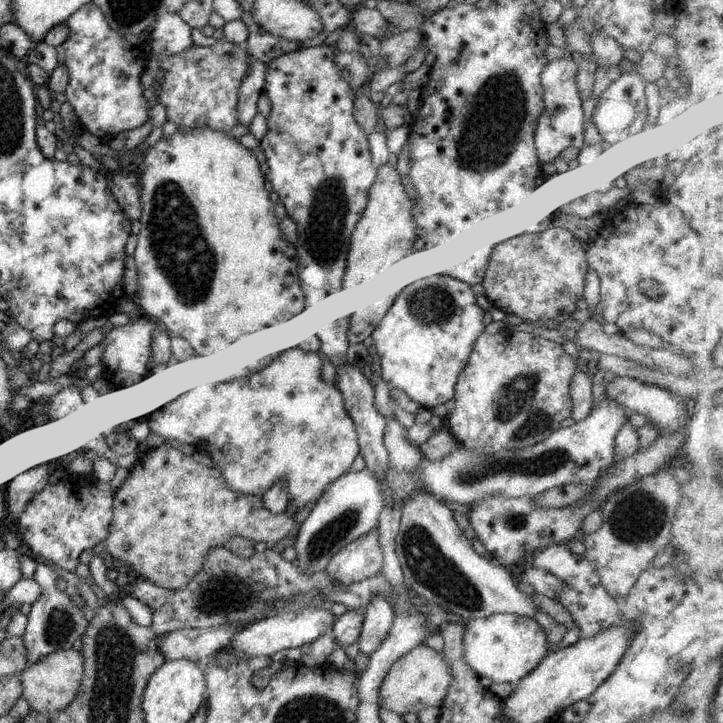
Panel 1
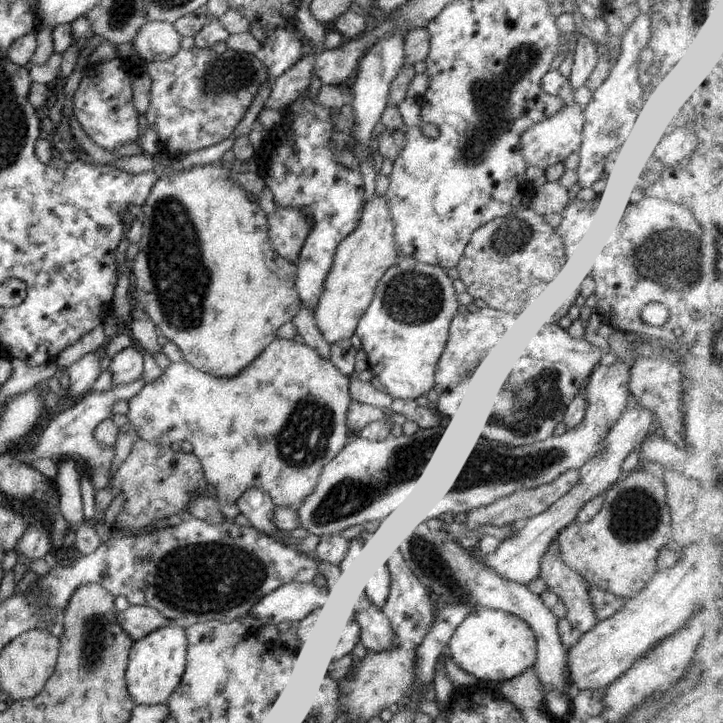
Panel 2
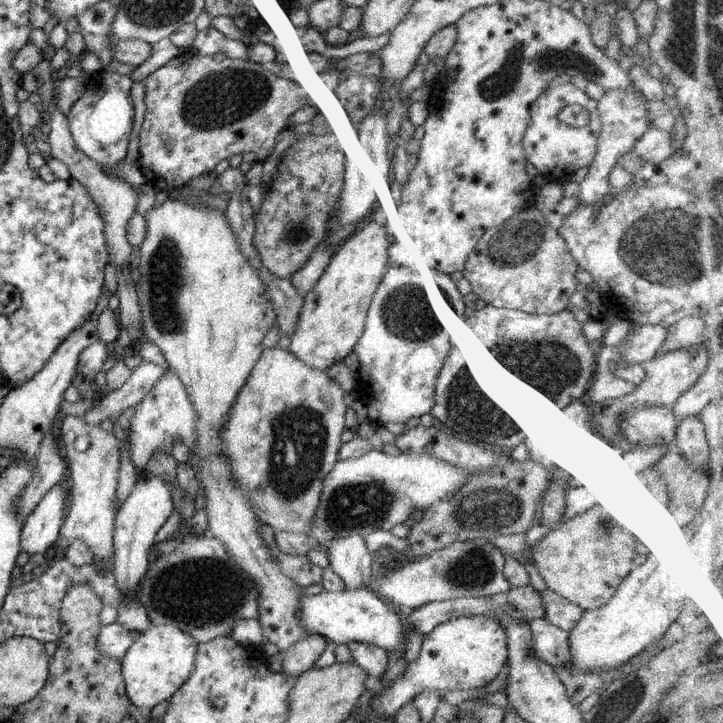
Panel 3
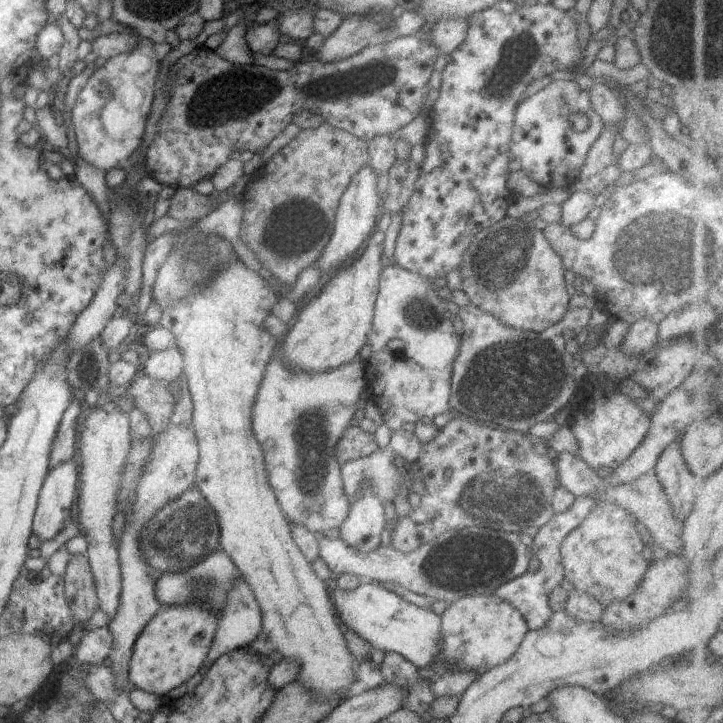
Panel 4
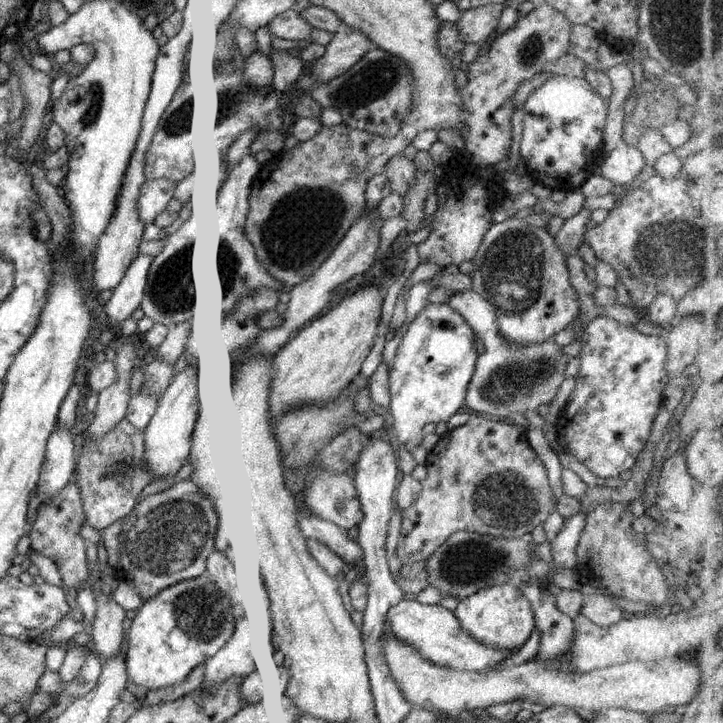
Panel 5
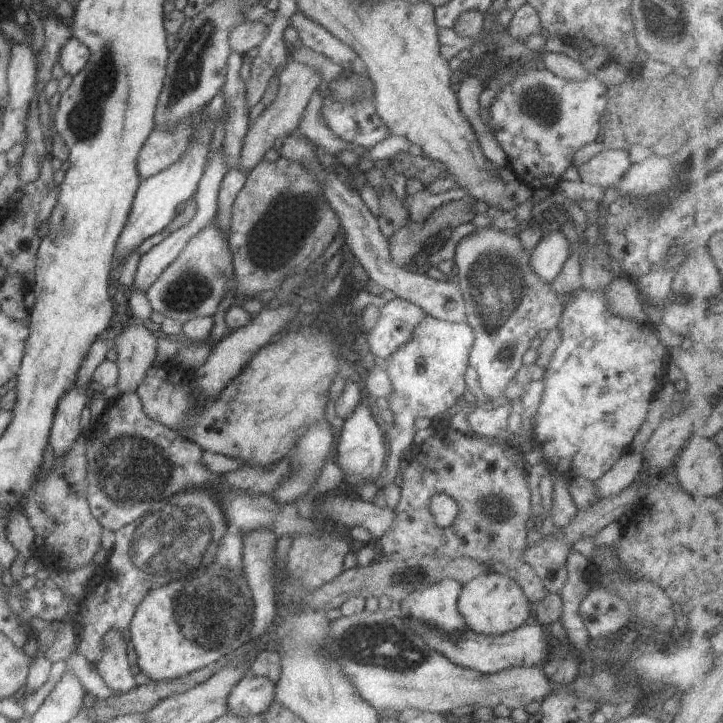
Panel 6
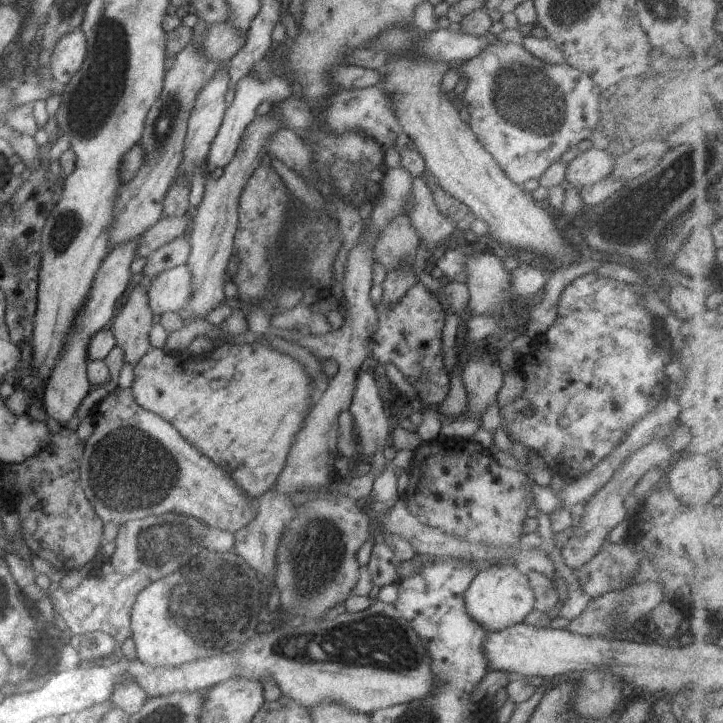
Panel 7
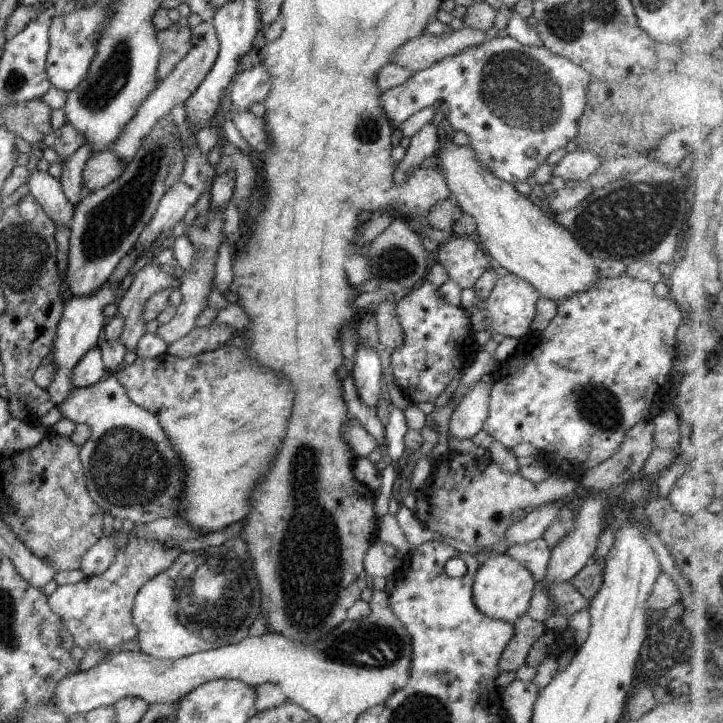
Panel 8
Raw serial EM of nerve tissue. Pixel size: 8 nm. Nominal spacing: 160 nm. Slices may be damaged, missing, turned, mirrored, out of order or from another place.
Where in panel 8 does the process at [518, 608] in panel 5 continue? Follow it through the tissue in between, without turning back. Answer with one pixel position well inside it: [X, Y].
[501, 589]

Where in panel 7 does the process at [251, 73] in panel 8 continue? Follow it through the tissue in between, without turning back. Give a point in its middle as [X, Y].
[248, 93]

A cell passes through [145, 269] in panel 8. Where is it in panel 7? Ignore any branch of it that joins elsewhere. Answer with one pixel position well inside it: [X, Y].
[131, 326]

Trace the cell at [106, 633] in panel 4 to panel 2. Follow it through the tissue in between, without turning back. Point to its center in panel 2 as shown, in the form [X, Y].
[137, 621]

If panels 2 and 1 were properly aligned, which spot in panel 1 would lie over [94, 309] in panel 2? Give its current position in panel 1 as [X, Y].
[93, 300]

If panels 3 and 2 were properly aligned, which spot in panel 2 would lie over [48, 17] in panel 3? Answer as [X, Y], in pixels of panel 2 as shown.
[55, 5]

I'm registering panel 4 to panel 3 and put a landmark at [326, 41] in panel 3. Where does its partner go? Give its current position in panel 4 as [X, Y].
[320, 46]

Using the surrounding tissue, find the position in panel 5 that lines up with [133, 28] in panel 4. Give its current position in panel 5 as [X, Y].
[130, 28]

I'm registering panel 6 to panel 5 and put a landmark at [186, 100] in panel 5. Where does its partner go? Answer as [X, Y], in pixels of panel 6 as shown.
[195, 99]

